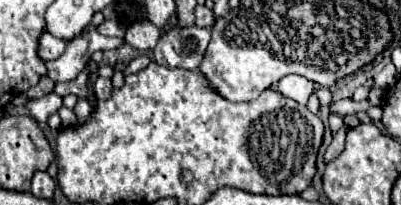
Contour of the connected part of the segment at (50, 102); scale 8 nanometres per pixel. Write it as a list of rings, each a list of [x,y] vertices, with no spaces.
[[[51,92],[51,94],[45,94],[45,96],[35,98],[35,100],[33,100],[33,98],[27,98],[25,108],[29,110],[29,114],[31,114],[37,122],[45,124],[47,118],[61,108],[61,96],[57,96],[57,94]]]

